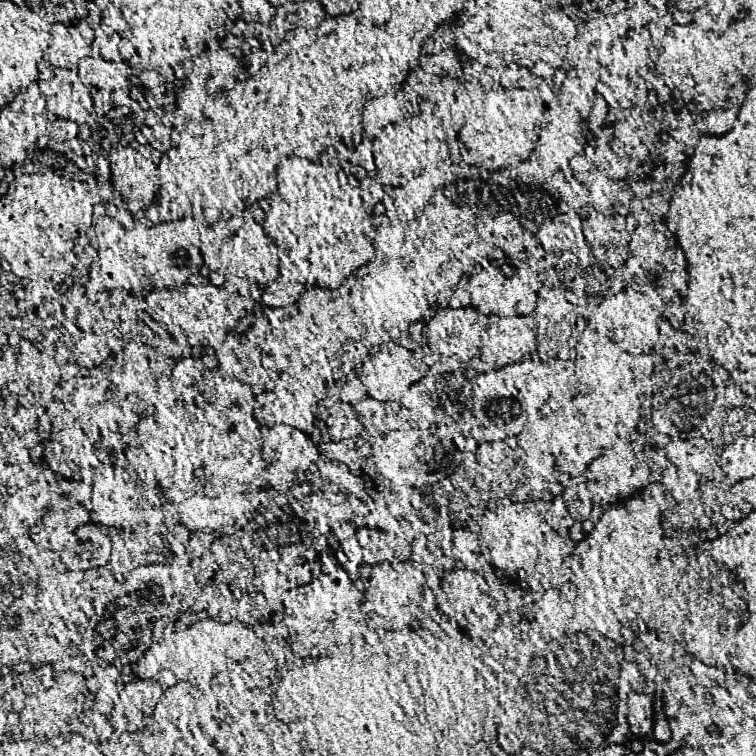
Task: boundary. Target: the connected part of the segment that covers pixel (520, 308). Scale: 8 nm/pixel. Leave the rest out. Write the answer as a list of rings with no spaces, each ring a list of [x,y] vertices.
[[[500,257],[492,259],[484,269],[474,273],[468,279],[468,291],[472,295],[472,305],[486,313],[486,315],[500,315],[500,317],[514,317],[514,315],[528,315],[536,309],[538,303],[538,289],[540,277],[524,259],[518,257]]]

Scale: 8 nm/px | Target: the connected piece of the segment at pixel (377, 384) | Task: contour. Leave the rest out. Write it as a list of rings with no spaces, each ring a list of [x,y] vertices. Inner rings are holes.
[[[396,343],[384,345],[362,365],[362,383],[372,399],[396,401],[424,375],[420,357]]]

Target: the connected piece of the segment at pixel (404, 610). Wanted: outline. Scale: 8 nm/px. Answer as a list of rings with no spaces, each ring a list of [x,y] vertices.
[[[388,561],[372,569],[370,587],[366,589],[366,599],[360,607],[362,621],[374,631],[398,631],[412,623],[418,613],[418,603],[422,597],[422,571],[410,561]]]

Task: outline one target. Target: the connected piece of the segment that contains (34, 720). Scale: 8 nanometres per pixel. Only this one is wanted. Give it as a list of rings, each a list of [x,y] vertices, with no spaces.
[[[40,665],[32,671],[30,689],[26,691],[26,707],[18,713],[18,719],[28,739],[42,741],[42,739],[50,739],[54,735],[54,729],[64,731],[68,721],[76,713],[92,709],[92,701],[94,695],[86,689],[84,677],[80,673],[74,673],[70,669],[64,673],[56,673],[50,665]]]

